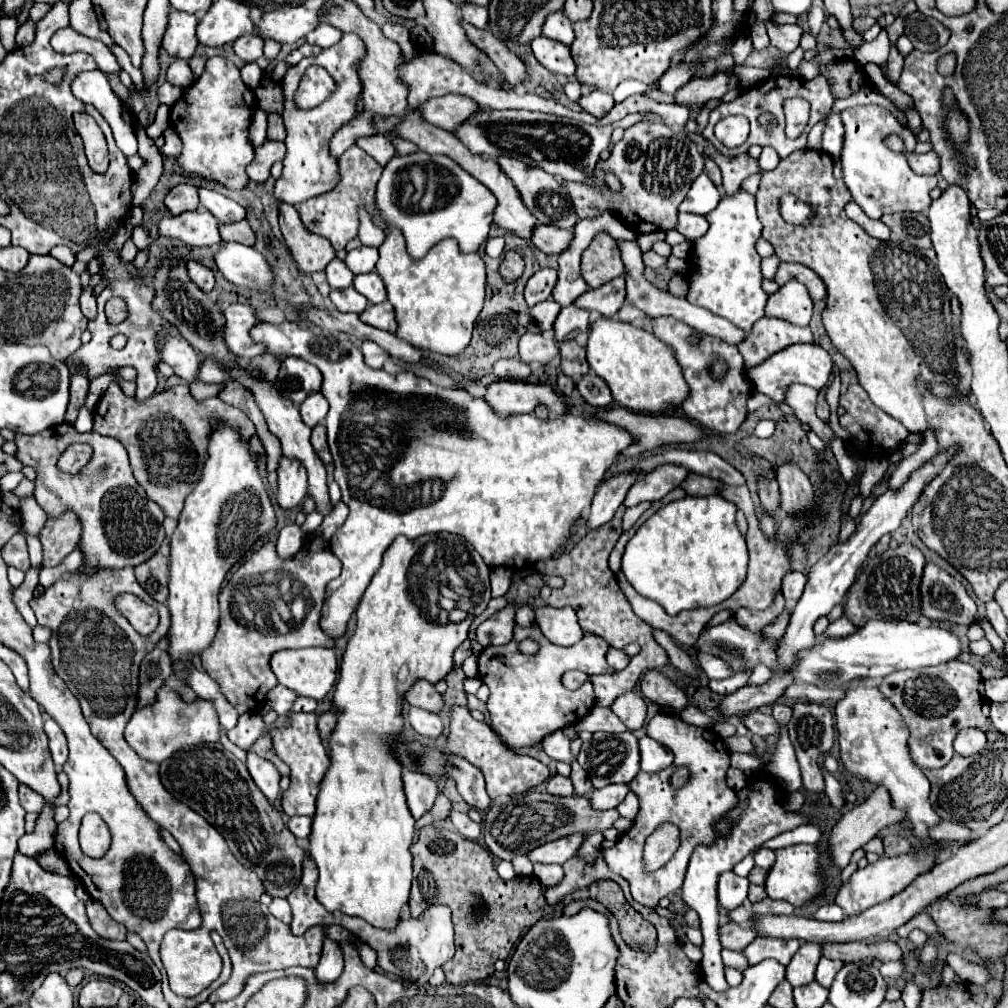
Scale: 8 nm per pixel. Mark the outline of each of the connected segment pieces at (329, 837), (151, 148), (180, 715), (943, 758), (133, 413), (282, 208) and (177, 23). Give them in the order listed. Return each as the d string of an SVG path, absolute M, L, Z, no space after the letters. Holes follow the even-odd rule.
M404 536L394 540L384 552L382 566L368 584L356 610L354 634L346 644L340 678L332 700L332 708L338 712L338 722L330 738L330 766L320 782L318 808L310 834L308 852L320 870L316 886L316 896L320 904L328 912L340 910L348 916L360 916L378 928L394 928L394 924L398 924L400 912L408 904L412 884L410 844L416 834L416 820L406 804L402 764L394 756L394 744L402 740L404 732L402 702L408 688L416 680L428 680L436 684L448 676L448 672L452 670L452 654L466 640L468 626L472 622L472 618L466 618L458 624L440 624L438 618L426 614L420 584L430 582L430 572L426 574L426 568L422 564L422 550L432 538L434 536L416 540L416 544L406 540ZM396 684L402 684L402 690L398 690Z
M142 124L136 126L136 136L138 136L138 156L144 160L142 170L134 174L134 184L132 184L132 206L144 204L144 200L150 196L152 188L158 184L162 176L162 154L158 152L156 144L152 138L146 136Z
M160 688L156 700L142 710L136 710L126 726L126 742L142 756L144 760L162 762L170 758L176 750L182 750L190 744L216 744L220 740L220 724L216 708L210 700L194 700L188 704L178 692Z
M950 660L932 668L902 670L884 676L880 692L900 712L904 724L910 730L908 750L914 764L920 768L942 768L954 756L952 742L962 728L984 728L988 722L990 700L984 696L984 680L972 664L962 660Z
M114 382L108 386L94 410L94 432L112 436L126 446L134 478L168 518L180 516L186 496L198 484L202 466L208 460L208 440L218 426L230 426L238 430L242 442L248 442L256 434L254 424L244 412L224 404L220 398L194 400L186 384L172 386L170 390L158 392L152 398L138 402L128 398ZM146 418L150 418L148 428L144 428Z
M280 204L278 212L282 236L298 268L306 274L324 270L326 264L336 256L334 248L330 248L330 242L322 240L320 236L314 236L312 232L306 232L302 228L302 222L298 220L298 212L294 210L294 206Z
M170 12L170 24L166 28L166 36L162 40L162 48L176 56L190 60L196 52L198 38L196 38L196 26L198 26L198 16L188 14L188 12Z

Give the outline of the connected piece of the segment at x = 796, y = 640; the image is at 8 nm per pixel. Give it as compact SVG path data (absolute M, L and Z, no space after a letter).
M950 448L950 452L944 452L944 454L938 454L934 456L932 462L926 462L920 470L912 472L910 480L898 490L898 492L884 492L882 496L878 496L874 500L874 504L868 508L868 512L862 516L860 524L856 526L856 532L844 542L844 544L836 544L828 550L828 554L824 558L820 558L808 572L808 582L806 582L806 588L804 588L804 594L800 596L794 612L792 612L792 618L790 618L790 624L786 628L786 634L782 636L782 660L790 660L790 652L798 652L798 648L810 648L810 644L814 644L814 622L820 618L820 616L826 616L836 604L844 602L846 598L846 592L850 590L850 586L854 584L856 580L856 574L858 570L862 568L862 564L866 562L868 558L868 552L870 548L884 536L884 534L890 534L894 532L900 522L904 520L906 512L914 506L914 500L918 500L922 488L944 468L946 460L950 460L950 454L954 452L954 448Z

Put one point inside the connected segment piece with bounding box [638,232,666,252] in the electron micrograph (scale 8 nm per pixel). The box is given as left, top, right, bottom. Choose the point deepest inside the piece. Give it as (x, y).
(645, 240)

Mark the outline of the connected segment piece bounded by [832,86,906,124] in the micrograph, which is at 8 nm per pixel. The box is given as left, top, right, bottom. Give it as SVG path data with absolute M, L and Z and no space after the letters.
M862 86L862 90L854 92L852 96L836 100L836 104L834 104L832 112L842 112L842 110L846 110L846 108L850 108L850 106L862 106L862 104L878 104L878 106L892 108L892 110L894 110L894 114L898 116L898 120L902 120L902 124L906 124L906 118L902 116L902 112L900 112L900 110L896 110L896 106L894 106L888 98L884 98L880 92L876 92L872 86Z

